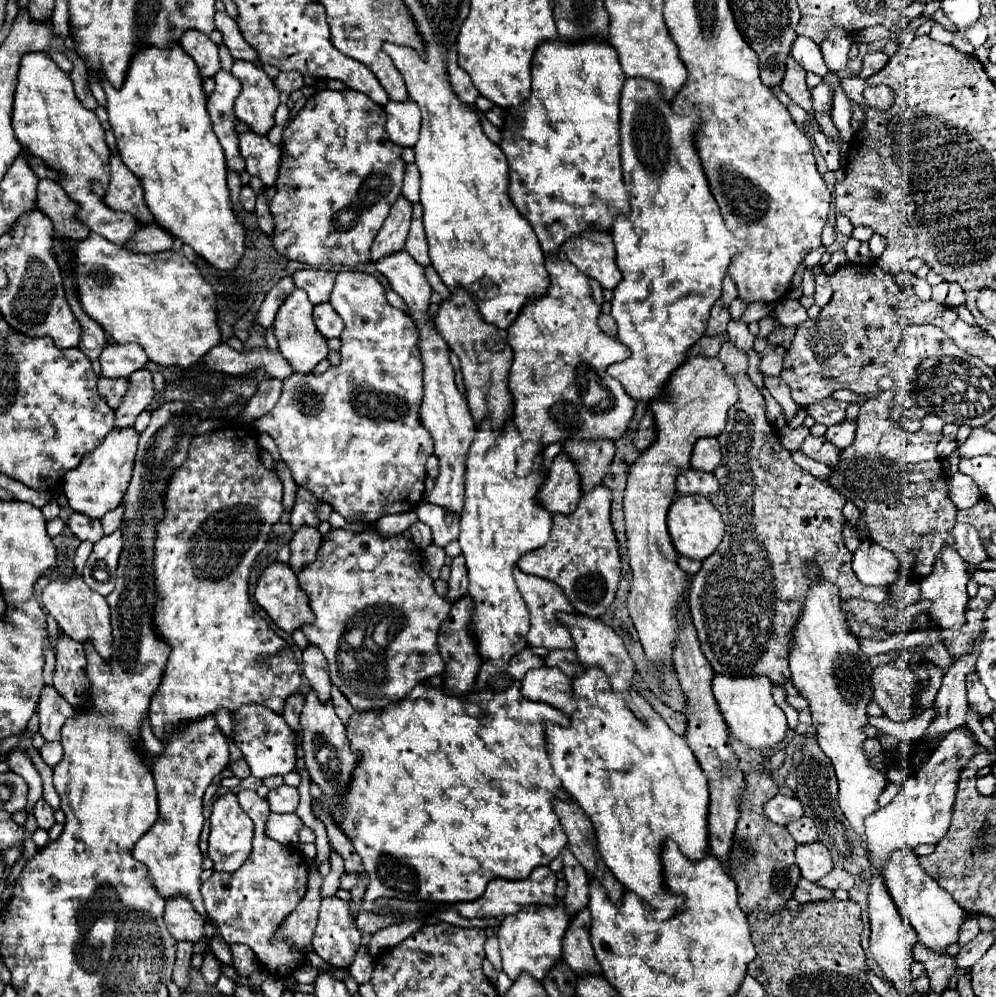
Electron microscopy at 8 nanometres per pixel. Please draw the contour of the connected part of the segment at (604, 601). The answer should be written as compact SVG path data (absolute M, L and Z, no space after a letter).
M606 486L594 488L588 496L582 496L572 514L554 516L550 540L536 552L524 554L518 564L524 574L540 576L558 584L576 612L588 618L600 618L614 602L622 572L620 544L610 522L610 502L612 492Z

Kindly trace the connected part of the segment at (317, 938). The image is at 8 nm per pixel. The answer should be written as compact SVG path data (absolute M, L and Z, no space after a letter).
M338 896L324 898L314 932L314 952L336 968L348 968L360 944L360 930L350 918L348 902Z

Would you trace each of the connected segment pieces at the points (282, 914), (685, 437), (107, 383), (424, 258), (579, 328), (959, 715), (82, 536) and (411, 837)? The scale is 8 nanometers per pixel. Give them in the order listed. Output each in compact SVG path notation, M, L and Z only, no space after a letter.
M240 790L238 802L240 808L254 822L254 848L240 870L232 874L214 872L212 878L208 878L202 884L204 908L208 920L218 926L220 936L228 944L236 942L250 946L256 958L260 960L260 966L264 966L272 976L286 978L296 968L305 964L305 955L292 947L287 937L282 936L278 940L274 932L288 918L288 914L296 910L296 904L304 898L308 864L298 848L274 842L264 834L266 818L270 814L268 802L264 798L260 798L254 790Z
M690 358L672 374L666 386L666 398L650 404L658 426L658 438L646 452L640 454L628 474L628 484L624 490L628 560L632 568L628 610L648 660L660 662L666 670L672 670L674 666L672 650L676 644L676 632L680 628L676 604L680 604L684 590L690 584L688 574L682 572L676 562L678 554L672 548L672 540L666 528L666 514L676 500L674 482L680 472L690 468L694 442L698 438L719 436L726 426L727 413L736 402L736 382L726 374L724 364L718 358Z
M108 378L98 380L100 398L104 398L110 408L116 408L116 404L120 404L126 388L128 388L128 380L108 380Z
M414 204L414 212L412 212L412 228L406 240L406 248L404 248L420 266L428 266L430 264L430 256L428 256L428 244L426 244L426 236L424 236L424 226L422 226L422 206Z
M546 256L546 270L550 274L550 288L548 288L548 294L536 302L532 302L530 306L526 306L520 316L516 318L516 322L508 328L508 344L512 346L514 350L514 362L512 362L512 368L510 368L510 378L508 378L508 388L514 396L514 424L522 436L522 454L518 454L518 466L516 466L516 476L528 476L530 470L532 470L532 462L534 462L534 456L540 456L542 454L542 448L554 444L554 442L564 442L568 438L572 440L612 440L612 442L618 442L626 432L628 432L628 426L630 426L630 420L634 416L634 410L636 410L636 402L624 392L622 384L618 380L614 380L612 376L606 376L606 368L614 362L622 362L630 356L630 350L616 338L610 338L608 334L604 334L600 328L598 328L598 316L602 314L602 304L604 304L604 294L602 294L602 288L600 284L596 284L596 280L592 280L590 276L584 276L576 266L568 264L566 262L558 262L550 256Z
M980 638L974 644L974 650L970 654L964 654L954 662L954 666L946 672L942 686L936 694L934 710L936 716L932 724L926 728L922 742L936 742L948 736L952 730L960 728L966 724L966 712L968 712L968 702L966 702L966 688L964 688L964 676L972 672L976 664L976 648L980 646Z
M72 512L68 518L68 528L78 540L88 540L88 542L98 542L104 536L100 520L88 520L88 516L80 516L78 512Z
M512 682L510 688L494 692L494 690L480 690L474 694L468 694L466 698L456 700L456 696L444 696L444 688L430 688L426 684L418 684L404 700L392 704L392 708L384 708L380 712L354 712L354 716L348 722L348 740L352 752L362 754L362 762L358 764L352 784L348 788L348 794L344 796L344 810L342 814L334 812L338 810L328 802L328 796L320 802L324 810L332 812L338 826L344 830L344 834L352 840L356 852L360 854L368 876L370 876L370 888L366 890L362 898L362 910L372 912L372 904L378 898L398 898L398 900L412 900L412 902L472 902L478 900L488 882L502 878L502 880L524 880L530 876L530 872L536 866L548 866L564 848L564 832L560 828L560 822L554 814L552 800L554 798L566 798L568 792L564 792L562 782L552 772L552 764L544 746L544 734L546 734L546 722L554 722L558 726L570 726L570 718L564 716L560 710L542 704L542 702L530 702L524 700L520 694L520 682Z

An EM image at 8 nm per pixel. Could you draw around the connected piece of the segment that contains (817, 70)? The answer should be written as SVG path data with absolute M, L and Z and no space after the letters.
M798 36L794 46L792 46L792 56L806 72L814 72L814 74L818 74L822 78L826 76L828 68L826 68L824 60L822 60L818 44L814 44L812 40L808 40L804 36Z

